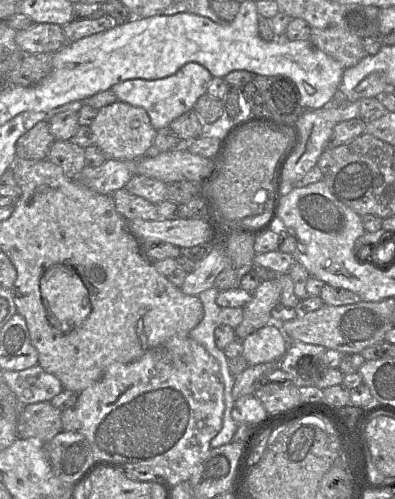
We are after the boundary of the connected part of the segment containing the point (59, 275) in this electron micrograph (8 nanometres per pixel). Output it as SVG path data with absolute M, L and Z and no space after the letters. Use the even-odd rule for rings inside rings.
M63 264L50 266L40 279L48 320L58 331L70 332L89 317L89 293L76 271Z

